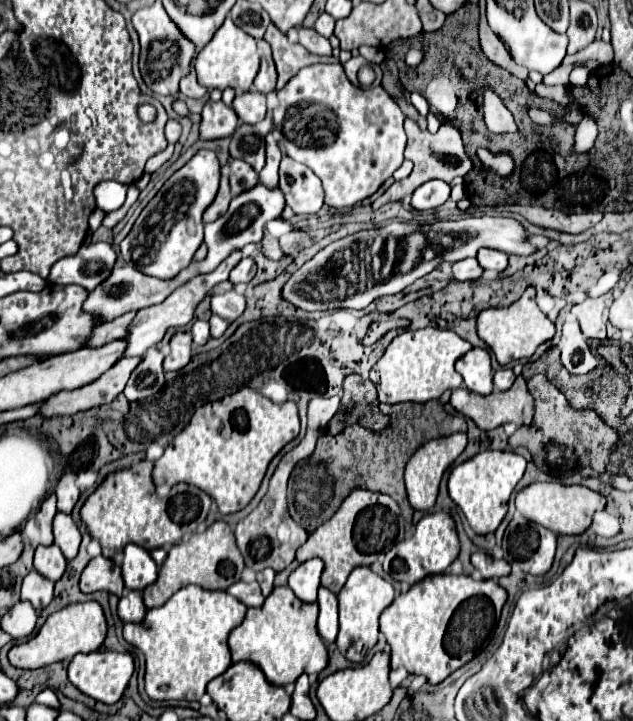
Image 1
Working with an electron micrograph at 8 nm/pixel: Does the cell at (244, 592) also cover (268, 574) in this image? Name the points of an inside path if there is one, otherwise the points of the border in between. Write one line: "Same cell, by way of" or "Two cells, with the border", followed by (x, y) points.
Two cells, with the border (253, 578), (260, 584), (262, 595), (265, 598)

